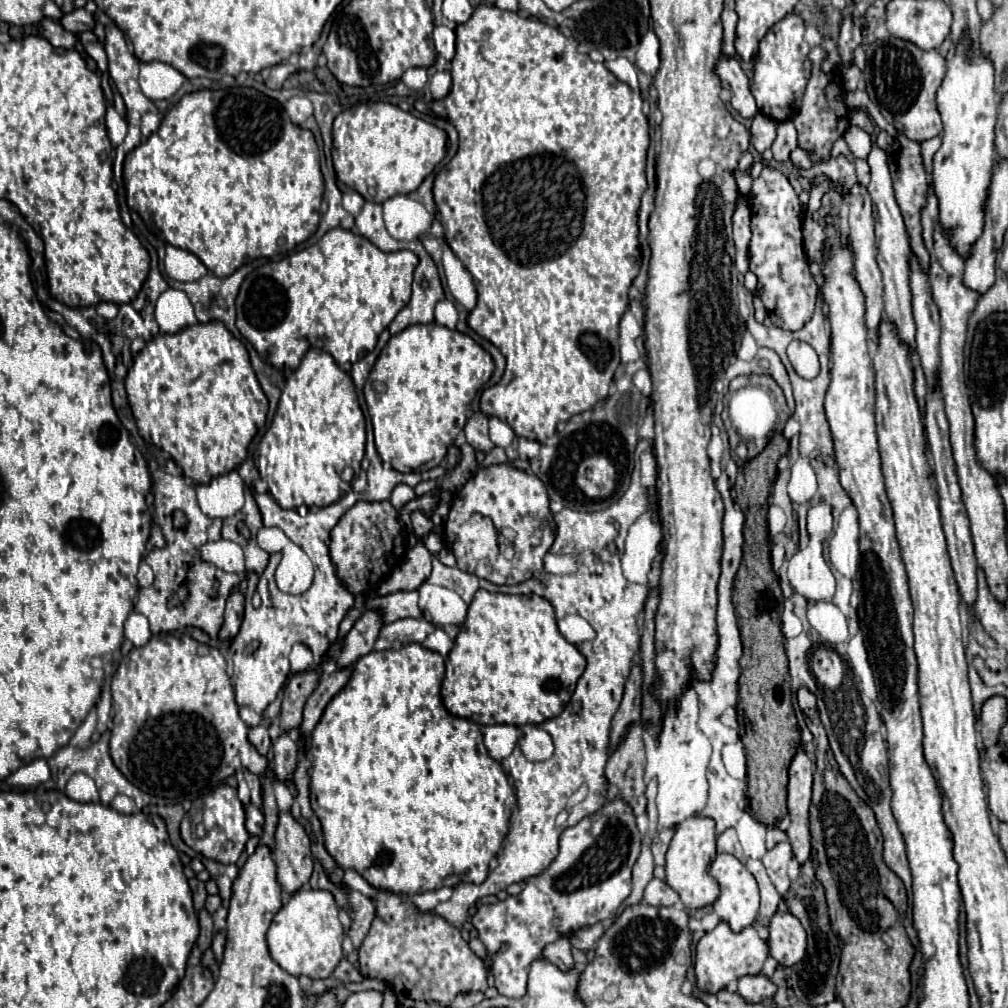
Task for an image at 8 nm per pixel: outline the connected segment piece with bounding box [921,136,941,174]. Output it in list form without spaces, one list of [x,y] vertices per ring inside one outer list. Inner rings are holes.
[[[933,138],[933,140],[925,140],[921,142],[921,158],[923,158],[923,166],[925,166],[925,172],[931,174],[933,172],[933,154],[939,150],[941,146],[941,138]]]

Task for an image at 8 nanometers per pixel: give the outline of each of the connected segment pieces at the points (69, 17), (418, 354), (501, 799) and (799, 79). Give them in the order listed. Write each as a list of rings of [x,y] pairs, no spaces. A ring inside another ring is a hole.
[[[79,8],[79,10],[73,10],[69,14],[63,14],[59,22],[71,34],[81,34],[81,32],[93,30],[93,26],[95,26],[93,14],[89,14],[85,8]]]
[[[437,322],[415,324],[395,334],[381,350],[381,356],[377,358],[363,390],[381,460],[389,462],[399,472],[427,472],[439,466],[453,444],[453,430],[465,426],[469,404],[491,374],[493,358],[467,334],[449,330]]]
[[[403,644],[397,650],[389,648],[383,652],[371,652],[367,656],[361,656],[351,668],[349,682],[343,686],[339,694],[333,696],[319,724],[311,732],[309,754],[313,766],[309,774],[311,776],[309,792],[311,792],[311,808],[317,814],[323,828],[325,848],[339,866],[355,870],[377,890],[391,890],[395,894],[413,896],[441,886],[455,886],[459,882],[481,884],[489,872],[489,862],[497,856],[501,842],[509,830],[511,808],[515,806],[515,790],[509,786],[503,766],[489,756],[483,744],[479,724],[465,718],[457,718],[445,710],[441,702],[443,676],[445,676],[445,658],[433,650],[423,648],[421,644]]]
[[[787,14],[781,22],[777,22],[759,42],[759,52],[755,58],[755,78],[751,84],[751,94],[757,100],[757,108],[761,114],[783,122],[793,118],[801,108],[801,98],[811,76],[811,60],[809,60],[809,44],[803,38],[805,24],[797,14]],[[807,58],[807,70],[805,70]]]

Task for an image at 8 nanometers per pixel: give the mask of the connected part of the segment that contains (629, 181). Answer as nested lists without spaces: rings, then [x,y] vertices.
[[[479,6],[473,16],[465,22],[465,24],[459,24],[455,28],[455,34],[457,34],[457,52],[455,52],[455,58],[451,60],[451,76],[453,76],[453,88],[451,92],[445,96],[445,100],[439,100],[439,102],[433,102],[431,104],[431,110],[435,114],[439,114],[441,118],[445,118],[447,122],[451,122],[455,126],[455,130],[459,132],[459,150],[457,154],[453,156],[453,160],[437,174],[435,178],[435,186],[433,186],[433,196],[435,196],[435,204],[437,204],[437,212],[441,216],[441,224],[445,228],[445,242],[451,246],[451,250],[455,252],[455,256],[463,262],[463,266],[471,272],[473,276],[473,282],[475,282],[475,288],[477,288],[477,306],[475,310],[469,314],[467,318],[467,324],[471,330],[475,330],[479,336],[487,338],[493,346],[497,346],[501,350],[501,354],[507,358],[507,368],[505,368],[505,374],[503,378],[487,388],[483,394],[481,394],[481,412],[485,412],[487,416],[497,416],[499,420],[505,420],[509,426],[513,426],[515,422],[515,434],[521,436],[521,438],[529,438],[529,440],[537,440],[537,442],[545,442],[547,438],[551,438],[557,430],[557,424],[559,422],[567,422],[569,418],[573,418],[575,414],[581,414],[581,412],[587,412],[587,410],[593,410],[597,402],[605,400],[609,396],[609,386],[613,382],[613,374],[615,374],[615,368],[619,366],[619,320],[621,316],[625,314],[627,310],[627,304],[629,304],[629,288],[631,288],[631,282],[633,278],[637,276],[639,272],[639,242],[637,242],[637,208],[639,208],[639,198],[643,194],[643,190],[647,188],[647,180],[645,180],[645,158],[647,158],[647,148],[649,148],[649,122],[647,122],[647,116],[643,114],[643,98],[639,92],[631,90],[625,82],[617,80],[601,62],[593,62],[587,54],[579,52],[577,50],[577,42],[575,38],[567,38],[559,32],[559,28],[555,26],[549,26],[545,22],[539,22],[537,18],[521,18],[517,12],[509,12],[509,10],[499,10],[497,6]]]

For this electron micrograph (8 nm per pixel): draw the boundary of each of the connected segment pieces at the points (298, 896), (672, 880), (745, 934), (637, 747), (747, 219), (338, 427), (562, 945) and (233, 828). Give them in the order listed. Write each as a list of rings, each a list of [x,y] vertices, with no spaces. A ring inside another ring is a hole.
[[[301,888],[297,892],[291,894],[291,898],[287,900],[287,904],[275,914],[269,930],[267,930],[267,944],[269,944],[269,952],[273,956],[273,960],[287,970],[293,976],[309,976],[309,978],[327,978],[335,966],[339,964],[339,960],[343,958],[343,950],[341,950],[341,942],[343,942],[345,934],[339,922],[339,908],[335,904],[335,898],[331,892],[325,890],[311,890],[311,888]]]
[[[691,816],[675,826],[675,836],[667,850],[667,884],[681,896],[683,904],[689,910],[713,904],[719,896],[719,884],[709,876],[709,864],[715,854],[715,820],[707,816]]]
[[[719,922],[715,930],[707,932],[697,944],[697,954],[695,954],[697,988],[705,994],[717,994],[725,990],[731,980],[739,980],[741,976],[761,974],[765,958],[767,958],[767,944],[757,936],[757,930],[753,926],[735,934],[731,932],[729,924]]]
[[[631,726],[623,744],[609,756],[605,768],[605,780],[609,786],[617,786],[617,796],[625,800],[635,814],[645,812],[645,784],[643,784],[643,768],[645,768],[645,748],[641,738],[643,728]]]
[[[743,194],[737,198],[737,206],[733,212],[733,240],[737,248],[735,266],[741,274],[749,270],[749,240],[751,240],[751,216],[749,216],[749,202]]]
[[[311,348],[301,360],[301,366],[287,378],[277,414],[257,448],[257,470],[261,478],[269,484],[269,494],[277,500],[277,504],[281,504],[281,508],[299,508],[303,504],[325,506],[337,502],[351,490],[351,484],[341,480],[341,472],[345,466],[351,466],[357,474],[361,470],[363,454],[365,416],[357,402],[353,380],[345,370],[335,364],[329,352],[321,348]]]
[[[569,938],[565,940],[557,940],[553,944],[549,944],[549,948],[545,948],[545,958],[549,962],[553,962],[557,968],[561,970],[569,970],[569,968],[575,968],[573,964],[573,956],[571,956],[571,944],[569,944]]]
[[[219,786],[213,792],[197,798],[181,822],[181,838],[187,846],[221,864],[235,864],[245,850],[249,832],[245,828],[245,808],[233,786]]]

